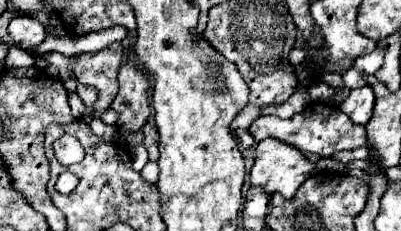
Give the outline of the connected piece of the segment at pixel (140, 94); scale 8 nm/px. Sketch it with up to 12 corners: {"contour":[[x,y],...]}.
{"contour":[[122,64],[116,126],[140,132],[150,116],[146,76]]}

